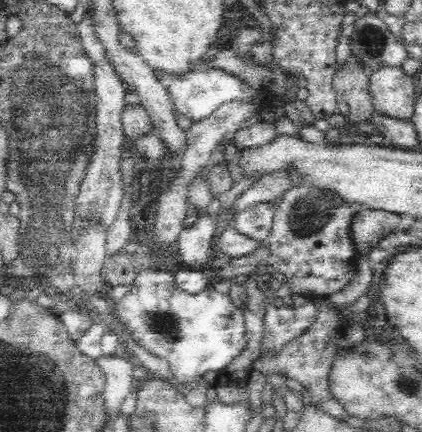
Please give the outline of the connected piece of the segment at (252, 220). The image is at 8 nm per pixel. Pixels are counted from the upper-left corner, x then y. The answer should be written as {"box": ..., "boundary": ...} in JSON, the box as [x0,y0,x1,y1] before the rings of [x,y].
{"box":[233,203,273,243],"boundary":[[[259,203],[237,216],[233,226],[244,236],[265,243],[272,230],[273,216],[268,203]]]}

